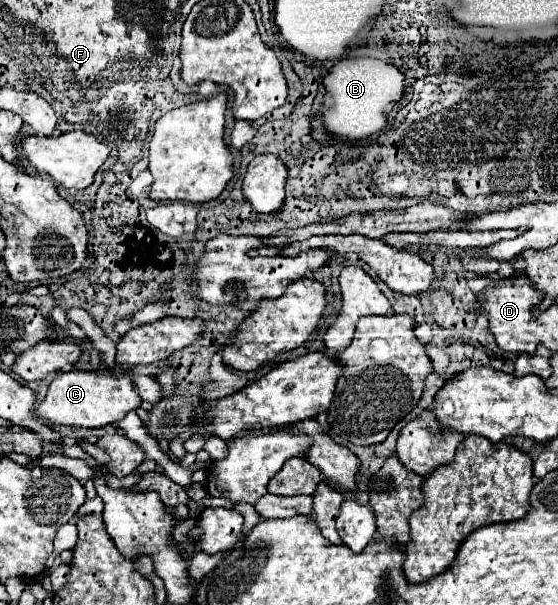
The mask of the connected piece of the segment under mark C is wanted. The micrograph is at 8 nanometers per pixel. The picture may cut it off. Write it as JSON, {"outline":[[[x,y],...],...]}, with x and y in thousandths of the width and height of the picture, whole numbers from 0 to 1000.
{"outline":[[[120,612],[106,615],[91,631],[81,661],[73,661],[63,674],[63,684],[88,701],[113,704],[145,704],[145,707],[181,707],[217,694],[231,678],[249,674],[253,658],[238,645],[238,631],[224,618],[185,621],[174,615],[152,612]]]}

